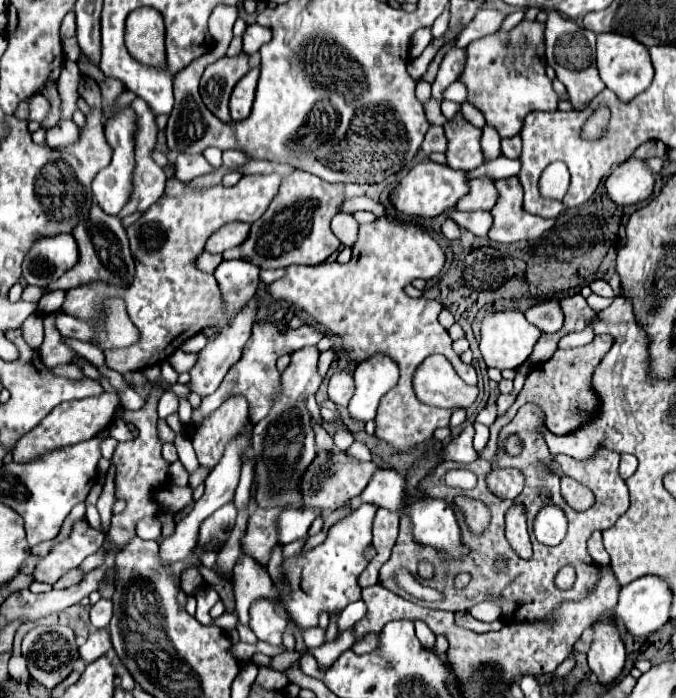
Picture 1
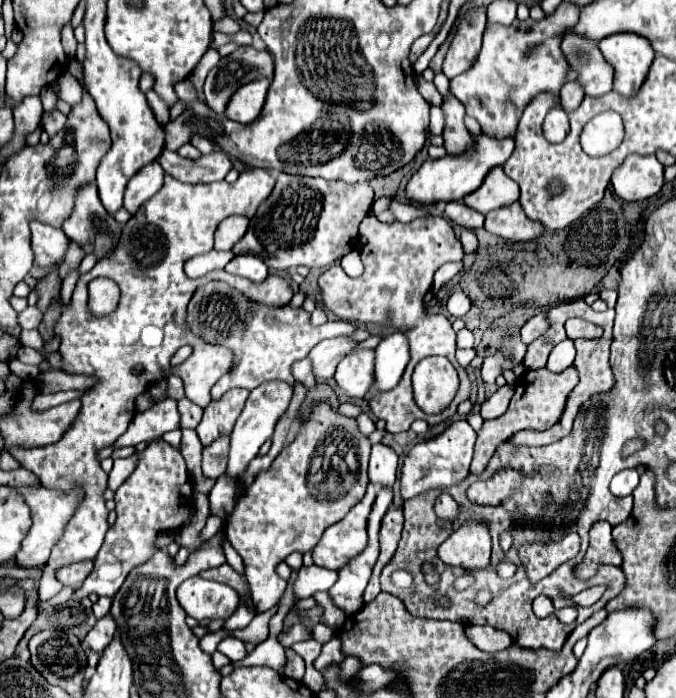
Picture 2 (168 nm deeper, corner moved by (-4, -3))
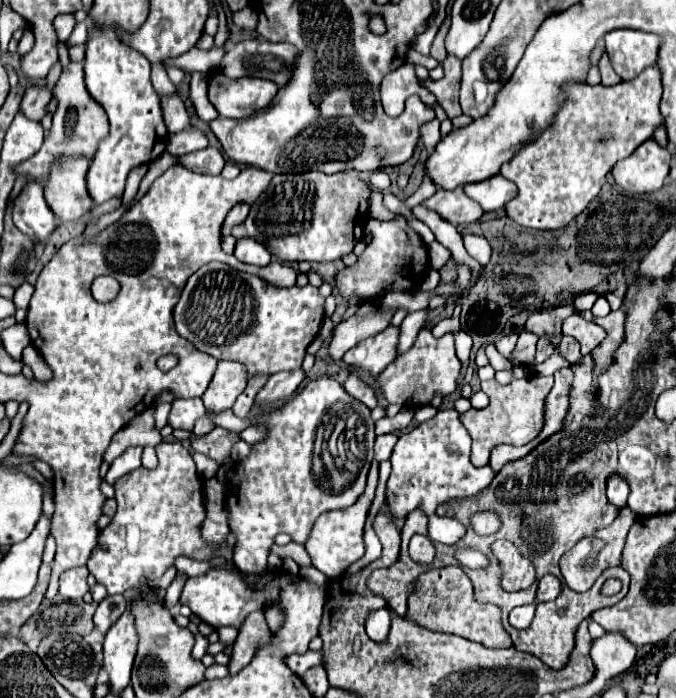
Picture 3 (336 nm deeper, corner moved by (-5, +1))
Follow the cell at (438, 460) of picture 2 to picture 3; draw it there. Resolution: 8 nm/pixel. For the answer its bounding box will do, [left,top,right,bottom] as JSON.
[386,410,494,518]

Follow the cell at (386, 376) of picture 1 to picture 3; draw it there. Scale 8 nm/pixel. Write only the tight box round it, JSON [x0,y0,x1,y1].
[398,308,428,354]

